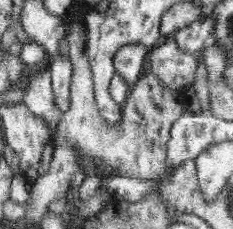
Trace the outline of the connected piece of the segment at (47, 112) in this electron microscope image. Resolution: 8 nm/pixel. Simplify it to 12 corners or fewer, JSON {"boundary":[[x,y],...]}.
{"boundary":[[50,68],[32,76],[23,102],[43,118],[56,145],[63,112]]}

